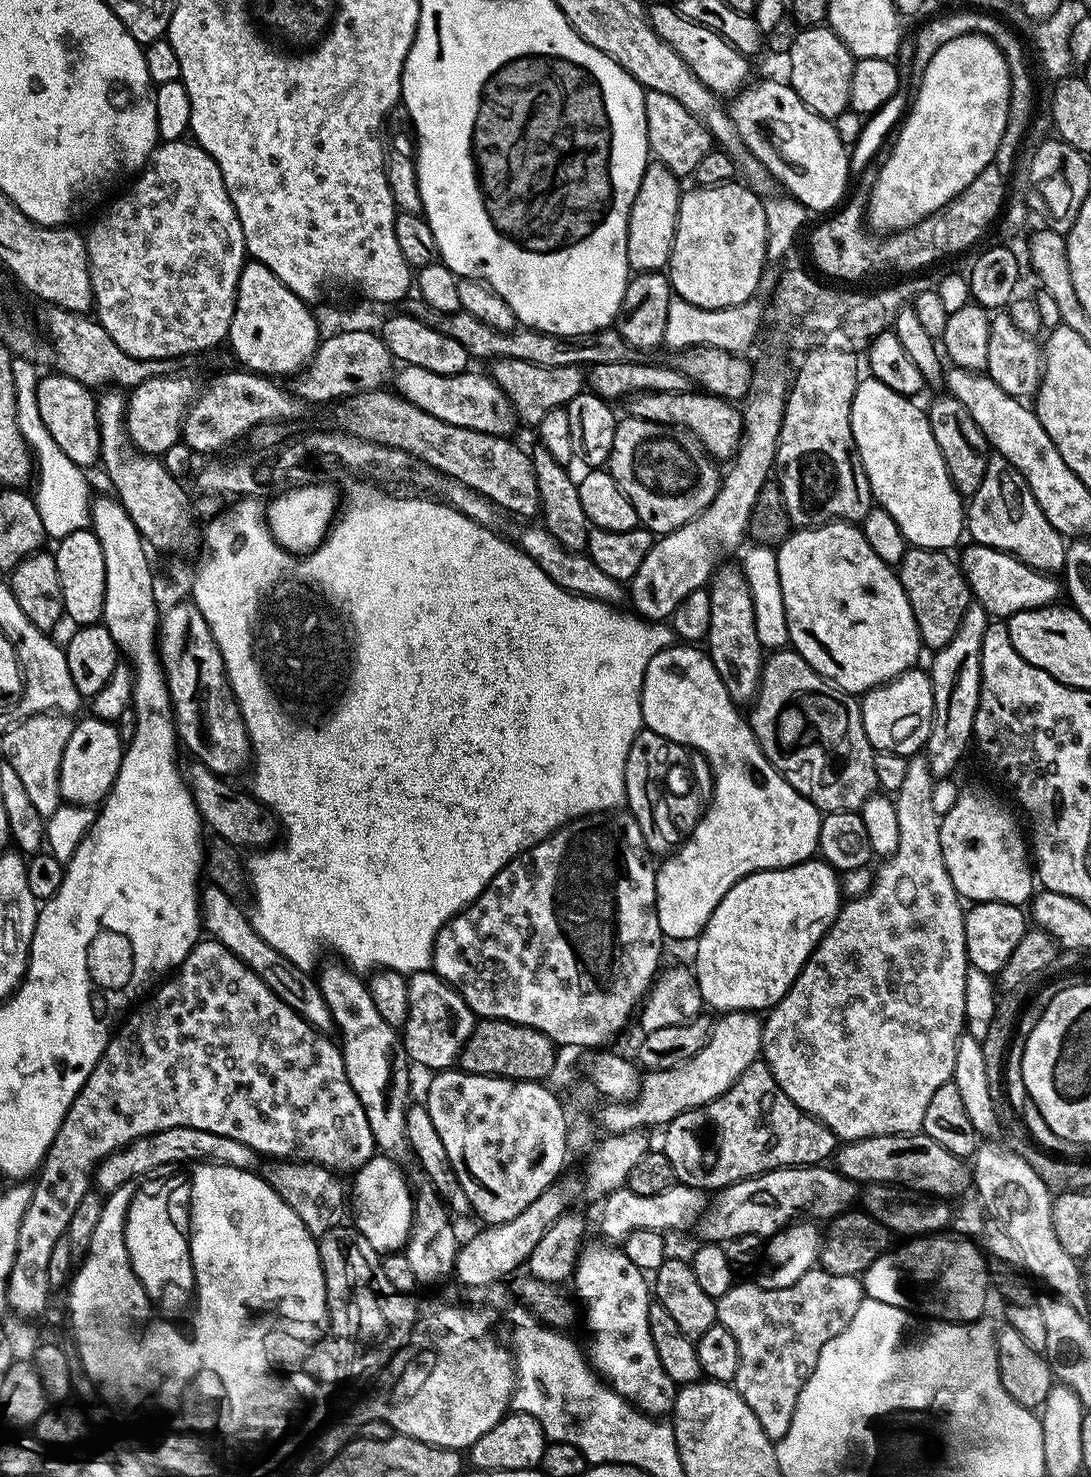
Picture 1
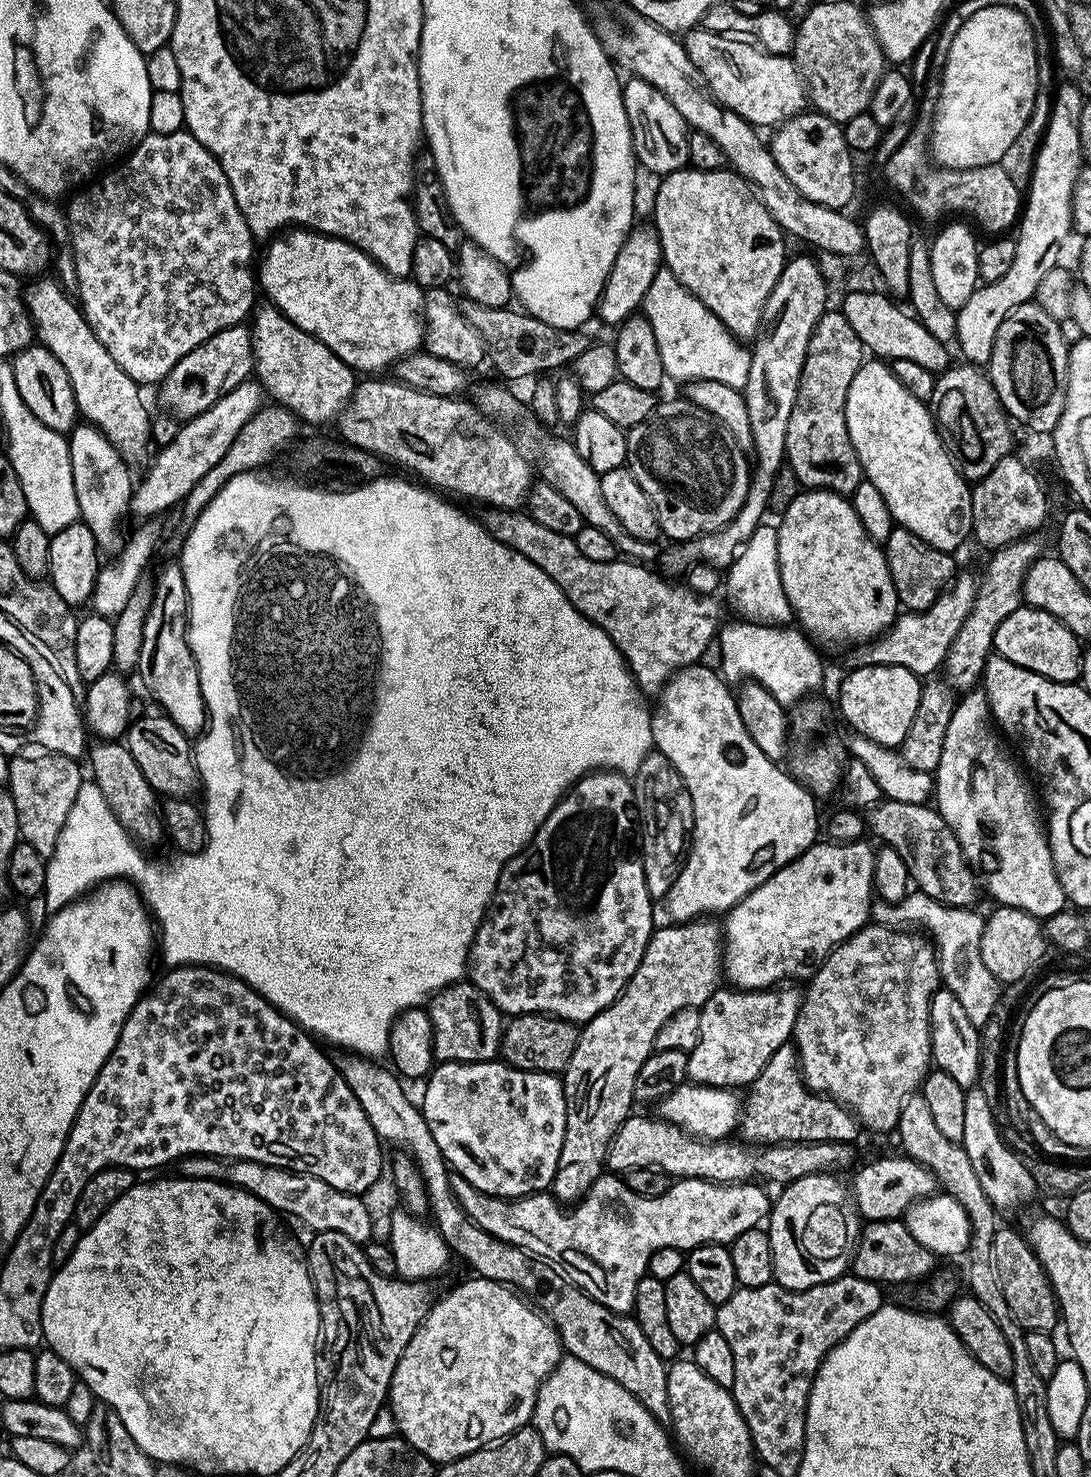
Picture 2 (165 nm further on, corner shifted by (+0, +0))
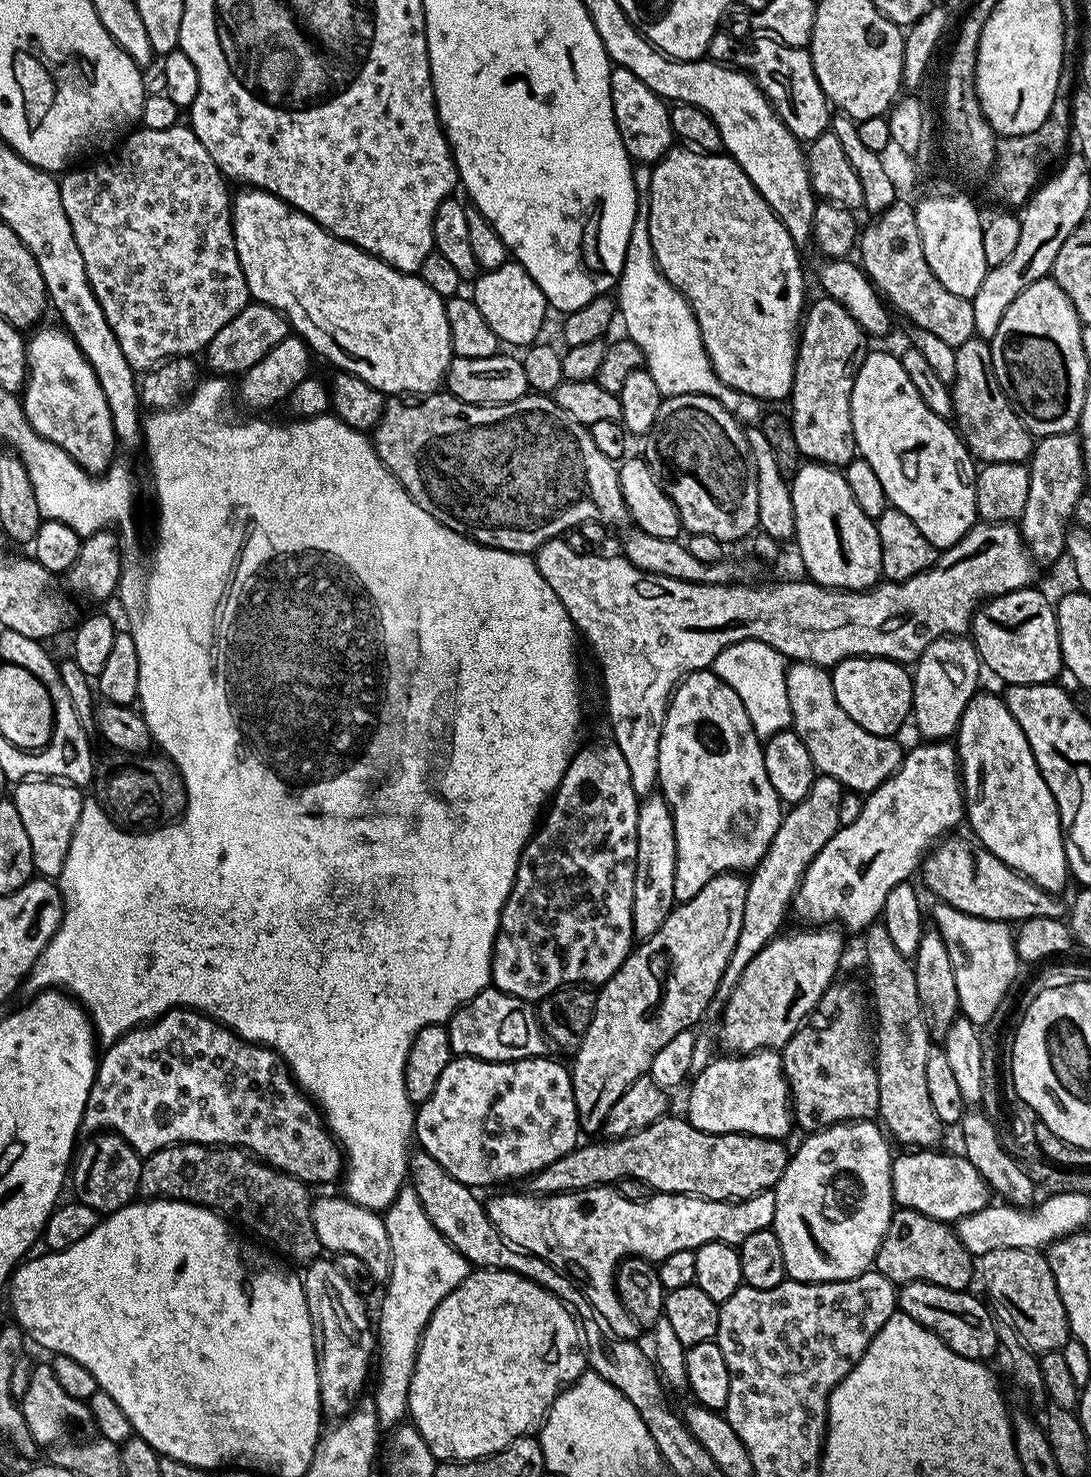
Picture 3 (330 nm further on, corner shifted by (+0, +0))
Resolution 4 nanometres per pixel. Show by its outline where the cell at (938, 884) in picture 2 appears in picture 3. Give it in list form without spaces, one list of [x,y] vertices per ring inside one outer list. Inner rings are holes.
[[[945,835],[922,861],[924,884],[937,896],[937,901],[983,920],[1023,922],[1030,918],[1064,920],[1067,917],[1068,904],[1060,901],[1057,893],[1042,890],[967,835],[956,835]]]

